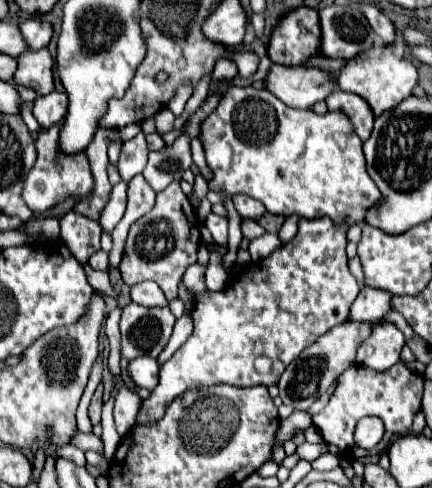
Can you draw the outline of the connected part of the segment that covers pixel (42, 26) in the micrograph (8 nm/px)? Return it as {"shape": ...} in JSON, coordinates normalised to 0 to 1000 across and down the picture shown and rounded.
{"shape":[[[60,37],[42,49],[51,78],[69,102],[106,98],[120,78],[120,53],[93,37]]]}

